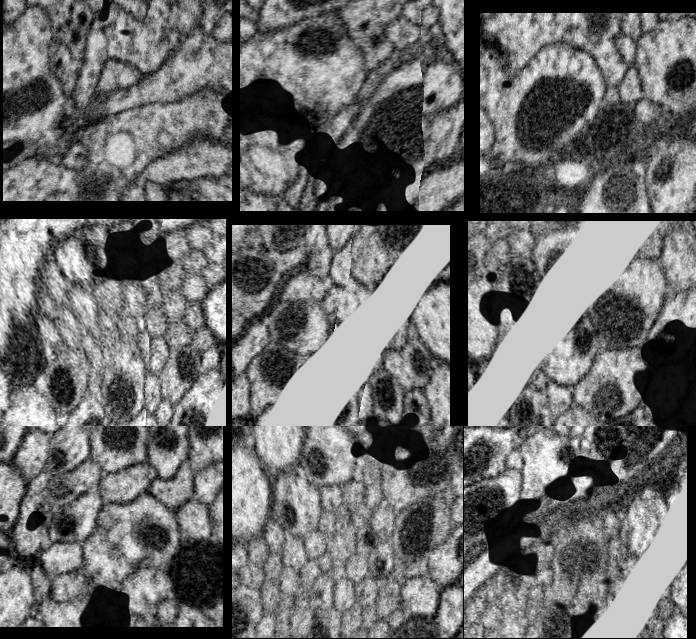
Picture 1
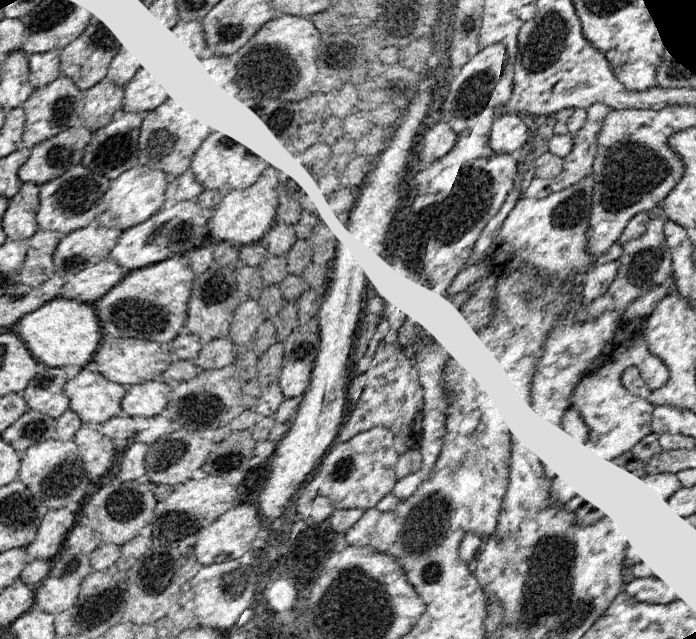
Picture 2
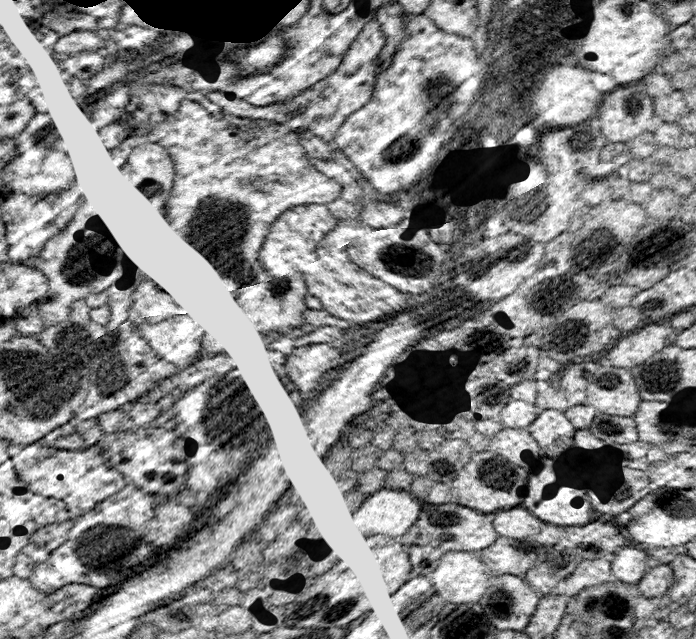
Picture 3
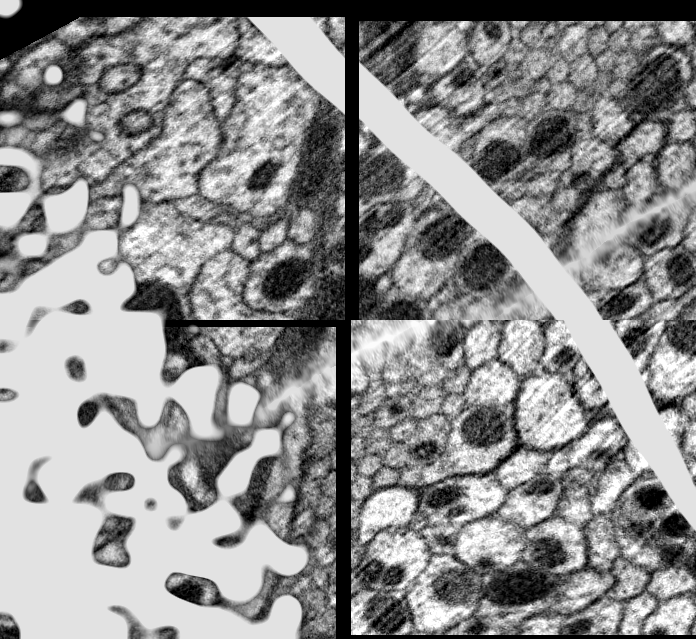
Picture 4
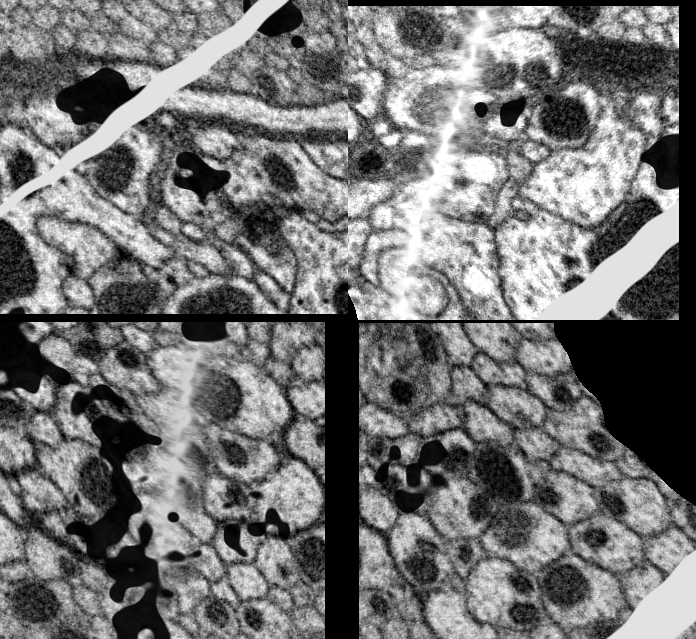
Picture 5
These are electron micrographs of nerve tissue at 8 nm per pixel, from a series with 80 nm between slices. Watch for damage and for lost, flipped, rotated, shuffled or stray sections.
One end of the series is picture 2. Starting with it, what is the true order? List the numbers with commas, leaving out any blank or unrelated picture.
2, 1, 3, 4, 5

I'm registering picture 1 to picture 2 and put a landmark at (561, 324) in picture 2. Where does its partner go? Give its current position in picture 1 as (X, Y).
(205, 68)

